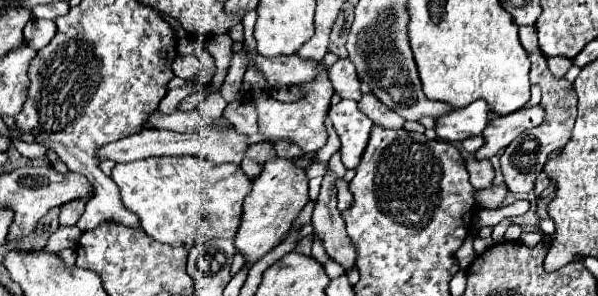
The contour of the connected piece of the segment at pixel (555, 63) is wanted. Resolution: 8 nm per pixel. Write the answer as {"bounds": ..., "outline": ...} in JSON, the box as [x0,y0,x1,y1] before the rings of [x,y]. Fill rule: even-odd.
{"bounds":[548,57,572,77],"outline":[[[548,57],[548,69],[554,77],[564,77],[564,73],[572,67],[572,59],[566,57]]]}

